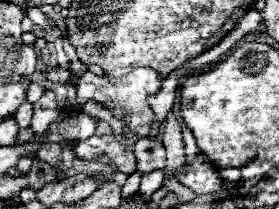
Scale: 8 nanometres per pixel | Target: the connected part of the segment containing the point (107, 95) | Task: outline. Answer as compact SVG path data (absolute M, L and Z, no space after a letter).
M133 69L133 73L121 77L121 79L107 79L107 77L97 77L91 71L85 71L79 81L77 81L77 103L83 105L85 101L93 99L105 107L113 107L115 103L119 103L119 107L123 109L123 113L129 113L129 119L125 121L125 125L133 131L133 135L137 137L145 137L151 133L153 125L155 125L155 113L147 103L149 95L155 95L161 89L161 75L155 69Z

